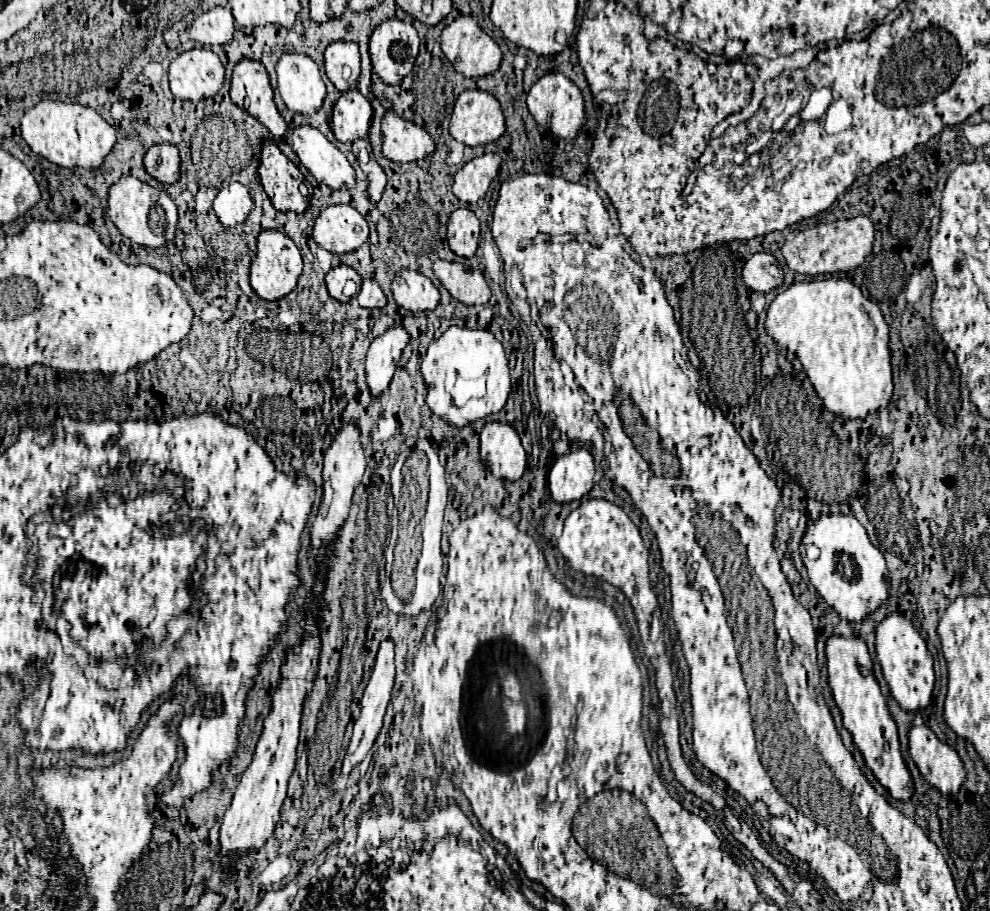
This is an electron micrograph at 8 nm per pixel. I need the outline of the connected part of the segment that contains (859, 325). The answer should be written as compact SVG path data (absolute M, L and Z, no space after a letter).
M812 280L792 284L768 308L768 334L802 362L826 410L842 418L866 418L892 400L890 330L872 300L864 298L850 280Z

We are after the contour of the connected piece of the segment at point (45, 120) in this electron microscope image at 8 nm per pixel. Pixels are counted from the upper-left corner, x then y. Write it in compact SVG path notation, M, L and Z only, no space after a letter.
M42 100L22 116L20 128L24 142L34 154L62 168L100 168L116 144L116 128L112 128L94 108L80 104Z

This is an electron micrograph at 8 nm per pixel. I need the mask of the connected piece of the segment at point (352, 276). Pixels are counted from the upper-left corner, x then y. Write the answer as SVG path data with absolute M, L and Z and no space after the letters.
M336 266L336 268L332 268L326 274L326 286L328 286L330 296L336 298L336 300L340 300L340 302L350 302L350 298L342 292L344 290L344 284L348 280L352 280L358 288L362 284L362 278L360 278L360 274L354 268L350 268L350 266Z

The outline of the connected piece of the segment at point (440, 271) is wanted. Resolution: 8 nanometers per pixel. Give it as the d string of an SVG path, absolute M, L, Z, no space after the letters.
M438 260L434 262L434 276L462 304L486 304L490 298L488 282L480 270L466 270L458 262Z

